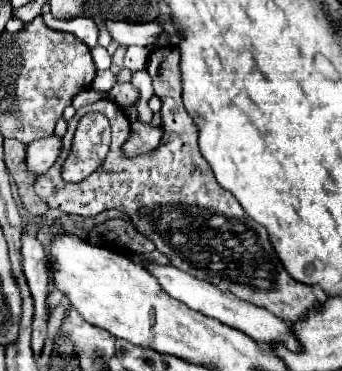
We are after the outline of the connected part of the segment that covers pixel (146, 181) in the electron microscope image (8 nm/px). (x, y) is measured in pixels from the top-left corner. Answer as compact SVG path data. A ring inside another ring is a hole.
M163 46L151 52L149 60L159 60L157 72L153 72L155 94L161 98L163 118L163 142L157 150L137 156L137 160L123 154L123 144L131 136L131 122L121 106L109 100L101 100L87 108L77 110L69 120L67 134L59 160L35 180L37 196L49 206L65 214L97 216L103 210L117 208L125 212L135 224L137 232L147 236L155 248L169 258L169 264L215 284L219 290L239 296L245 302L261 306L281 320L295 324L303 320L309 310L321 310L323 302L313 294L311 286L293 280L277 258L273 246L269 250L267 230L251 220L237 198L221 188L209 168L207 160L197 148L197 126L185 112L181 100L181 76L179 76L179 52L177 46ZM87 112L101 112L109 118L113 130L111 150L91 176L79 184L69 184L61 178L63 162L67 160L66 143L72 143L79 119ZM219 216L235 220L217 220Z

